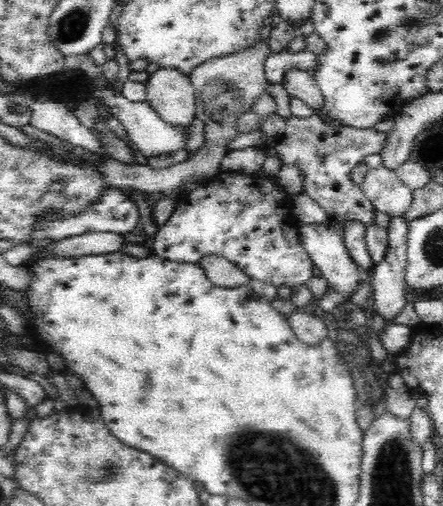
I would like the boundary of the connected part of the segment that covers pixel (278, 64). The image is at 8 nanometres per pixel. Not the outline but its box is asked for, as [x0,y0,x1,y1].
[265,50,318,83]

